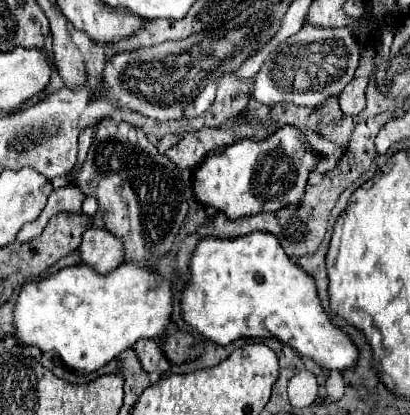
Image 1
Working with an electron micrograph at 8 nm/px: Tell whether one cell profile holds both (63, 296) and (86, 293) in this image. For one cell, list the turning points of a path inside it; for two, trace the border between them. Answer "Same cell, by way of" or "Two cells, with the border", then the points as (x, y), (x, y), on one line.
Same cell, by way of (61, 288)

